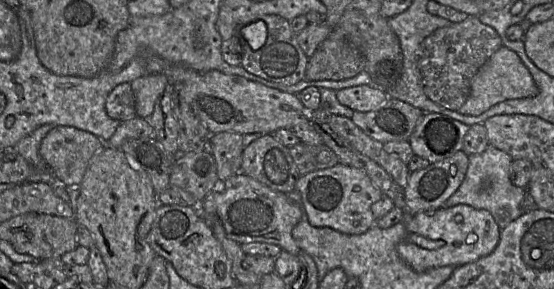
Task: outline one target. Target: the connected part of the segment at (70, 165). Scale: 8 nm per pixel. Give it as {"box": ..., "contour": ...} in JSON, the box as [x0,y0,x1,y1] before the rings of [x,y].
{"box":[39,126,106,188],"contour":[[[53,126],[41,141],[39,153],[51,172],[70,188],[77,188],[92,157],[106,142],[73,126]]]}

